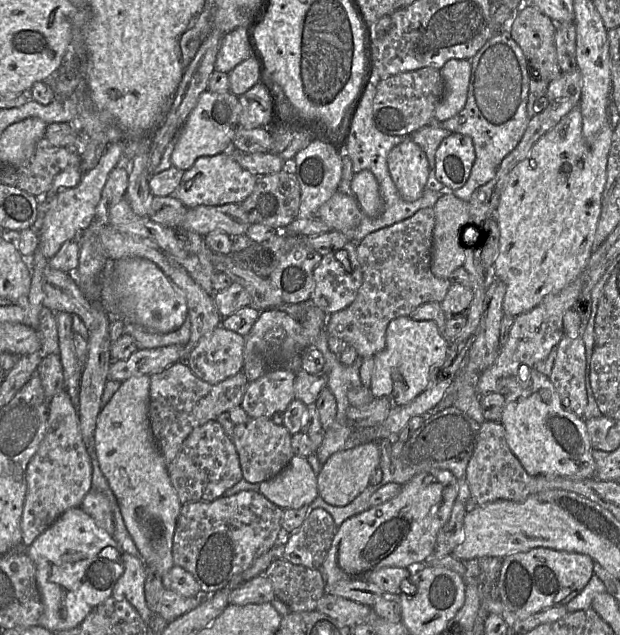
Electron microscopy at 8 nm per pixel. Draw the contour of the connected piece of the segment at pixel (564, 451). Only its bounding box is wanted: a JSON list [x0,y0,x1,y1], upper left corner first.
[501,369,596,478]

